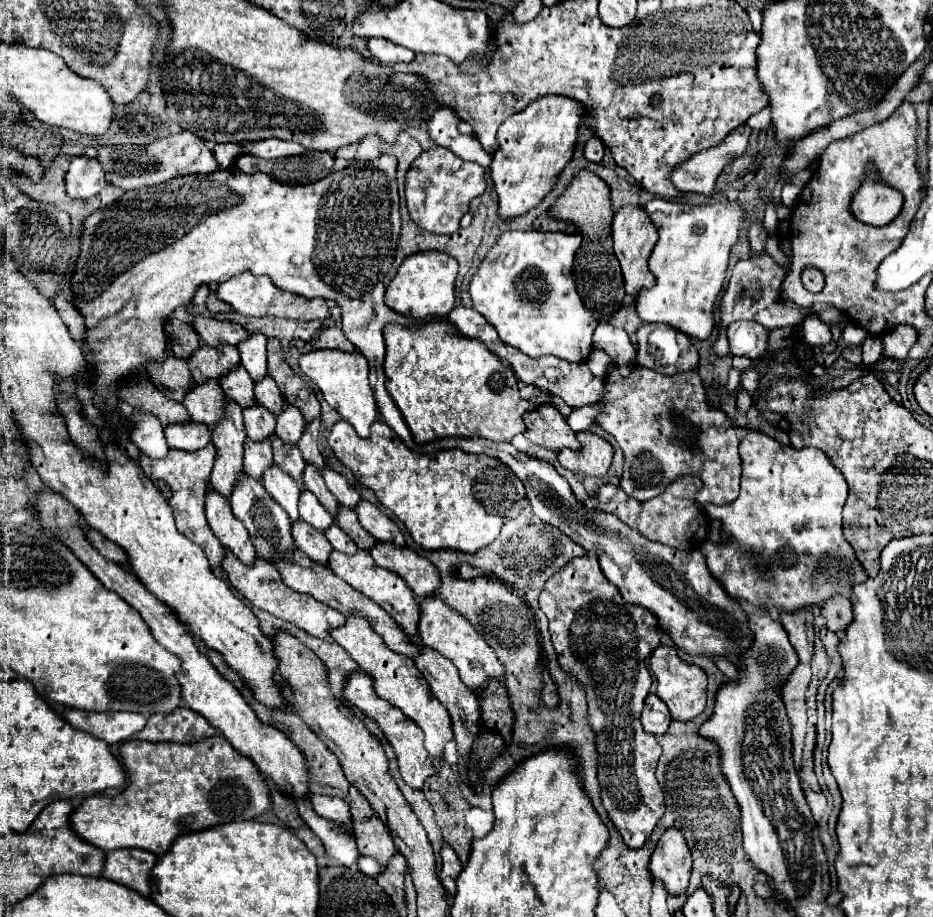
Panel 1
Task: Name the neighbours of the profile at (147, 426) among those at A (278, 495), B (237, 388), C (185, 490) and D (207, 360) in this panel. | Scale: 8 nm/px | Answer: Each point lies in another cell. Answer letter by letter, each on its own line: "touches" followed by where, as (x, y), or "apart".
A: apart
B: apart
C: touches (154, 458)
D: apart

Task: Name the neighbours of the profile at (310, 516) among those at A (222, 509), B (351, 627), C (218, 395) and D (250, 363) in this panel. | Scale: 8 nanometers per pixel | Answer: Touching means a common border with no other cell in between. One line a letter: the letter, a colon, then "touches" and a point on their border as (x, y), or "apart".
A: apart
B: apart
C: apart
D: apart

